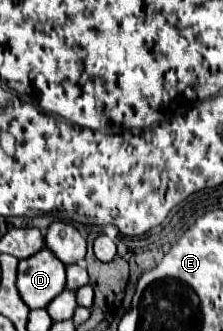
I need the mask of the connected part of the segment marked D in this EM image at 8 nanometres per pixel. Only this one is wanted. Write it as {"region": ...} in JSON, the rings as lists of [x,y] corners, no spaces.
{"region":[[[42,248],[38,254],[20,260],[16,288],[30,310],[46,308],[66,286],[64,264]]]}

